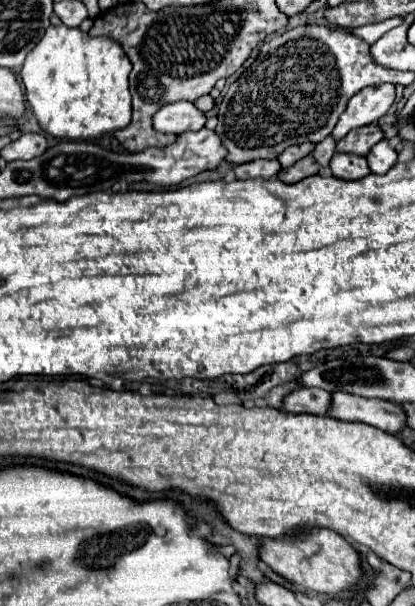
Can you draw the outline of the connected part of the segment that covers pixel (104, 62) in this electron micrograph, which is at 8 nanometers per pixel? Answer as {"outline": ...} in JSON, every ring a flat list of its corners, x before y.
{"outline":[[47,27,43,39,27,55,21,77,25,95,39,127,61,139,99,139,131,123,131,93,127,77,131,63,119,43,107,37,89,37,77,27]]}

